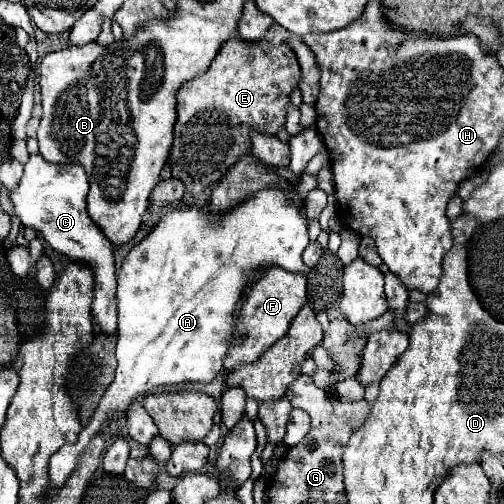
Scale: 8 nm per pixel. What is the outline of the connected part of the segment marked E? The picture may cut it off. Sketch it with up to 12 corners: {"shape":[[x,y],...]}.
{"shape":[[288,30],[232,38],[178,92],[190,194],[276,134],[300,82]]}

